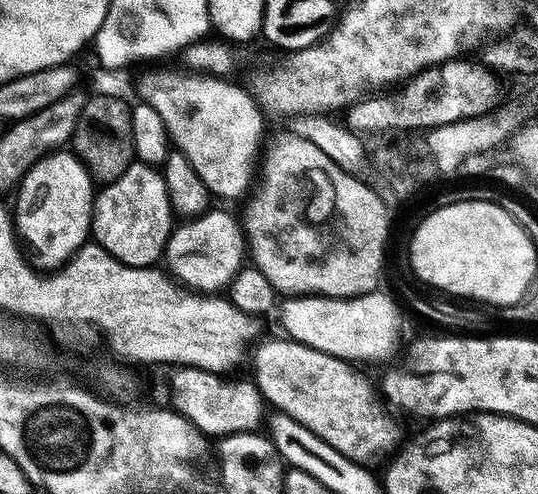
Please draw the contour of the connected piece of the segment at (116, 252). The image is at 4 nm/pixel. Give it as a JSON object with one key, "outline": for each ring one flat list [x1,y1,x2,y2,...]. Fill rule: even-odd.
{"outline":[[133,162,117,181,106,184,95,197,95,212,91,215,91,235,94,242,110,255,130,267,149,267,164,258,167,241,173,230,173,212,162,174,147,163],[111,199,115,199,115,216,111,219]]}

